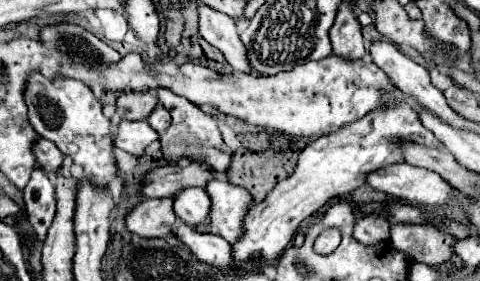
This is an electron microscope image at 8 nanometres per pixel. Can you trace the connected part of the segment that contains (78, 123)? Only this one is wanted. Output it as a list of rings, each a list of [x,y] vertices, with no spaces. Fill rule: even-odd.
[[[36,73],[28,79],[24,97],[30,123],[40,133],[40,137],[50,139],[62,153],[70,155],[74,163],[82,165],[94,187],[108,189],[108,181],[118,173],[114,157],[114,135],[110,131],[110,119],[102,113],[102,105],[90,87],[76,79],[56,77],[50,81]]]

